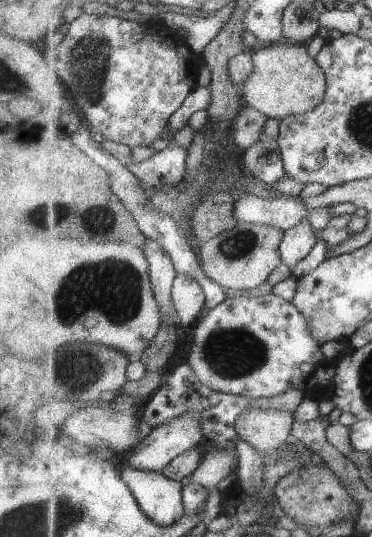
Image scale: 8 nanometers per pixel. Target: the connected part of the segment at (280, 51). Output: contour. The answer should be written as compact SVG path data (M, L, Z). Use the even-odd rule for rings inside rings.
M284 40L264 45L254 52L255 69L243 85L245 102L270 118L283 118L304 114L319 107L328 92L328 75L317 57L309 55L308 44Z

